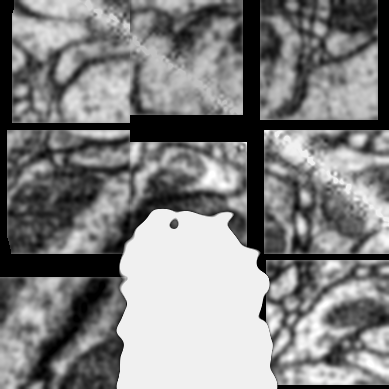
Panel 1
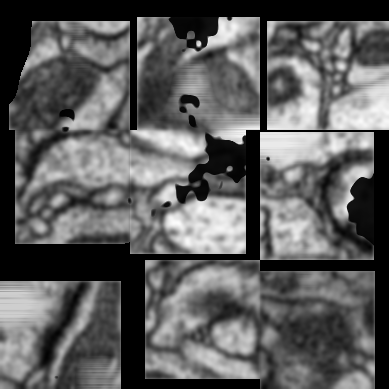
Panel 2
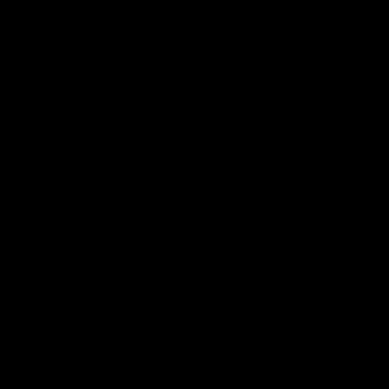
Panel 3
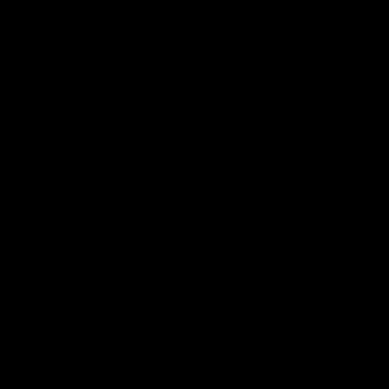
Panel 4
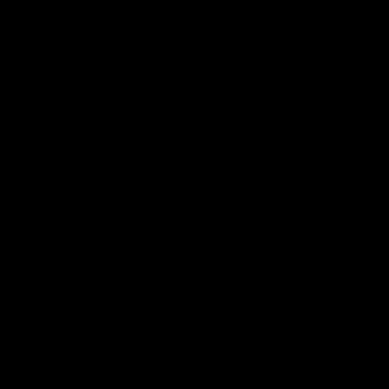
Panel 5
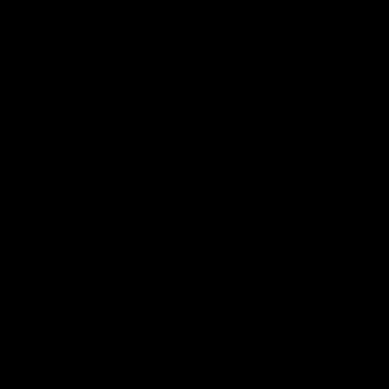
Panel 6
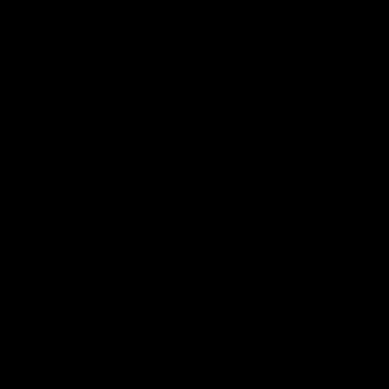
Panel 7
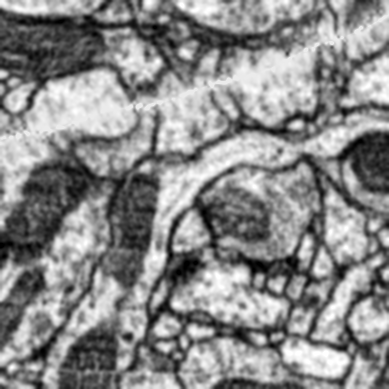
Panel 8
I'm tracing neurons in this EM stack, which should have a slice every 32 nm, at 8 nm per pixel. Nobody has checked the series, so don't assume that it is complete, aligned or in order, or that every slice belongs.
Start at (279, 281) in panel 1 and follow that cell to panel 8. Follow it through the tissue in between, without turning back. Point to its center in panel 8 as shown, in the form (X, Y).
(277, 284)

